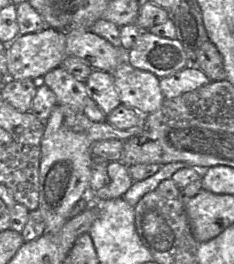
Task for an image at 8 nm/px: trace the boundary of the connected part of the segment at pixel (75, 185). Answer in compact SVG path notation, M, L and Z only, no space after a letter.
M57 105L44 123L40 142L39 206L44 221L45 233L58 233L71 218L74 205L89 197L91 178L91 146L102 140L117 139L125 142L142 131L142 121L127 130L113 127L107 120L93 122L84 113L74 111L67 105Z

